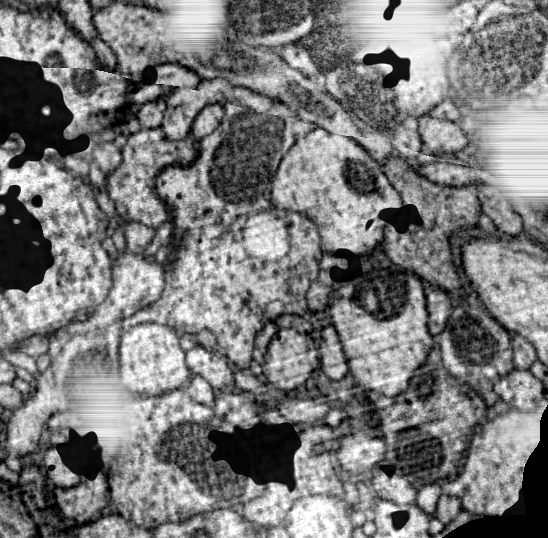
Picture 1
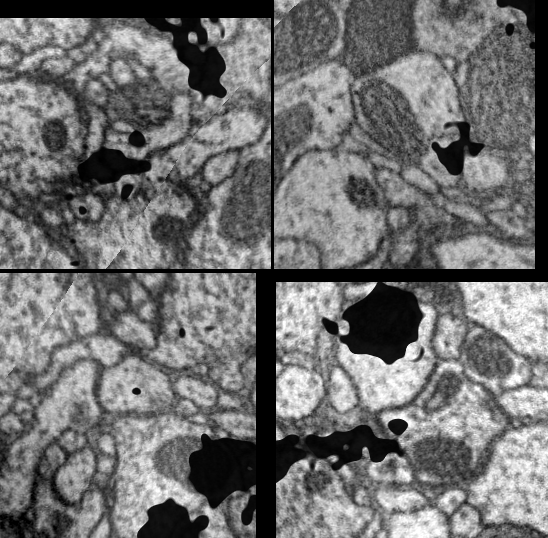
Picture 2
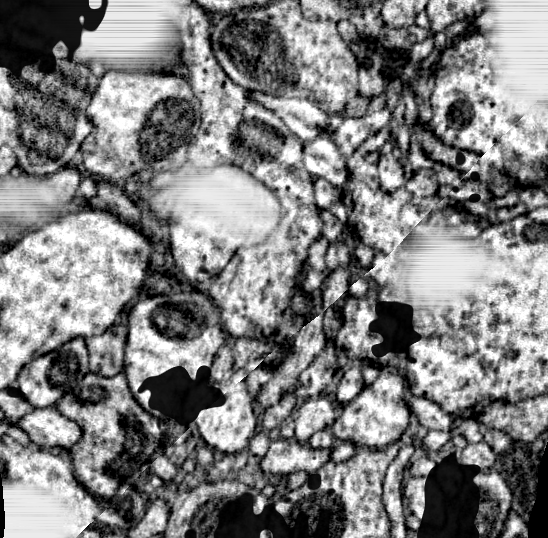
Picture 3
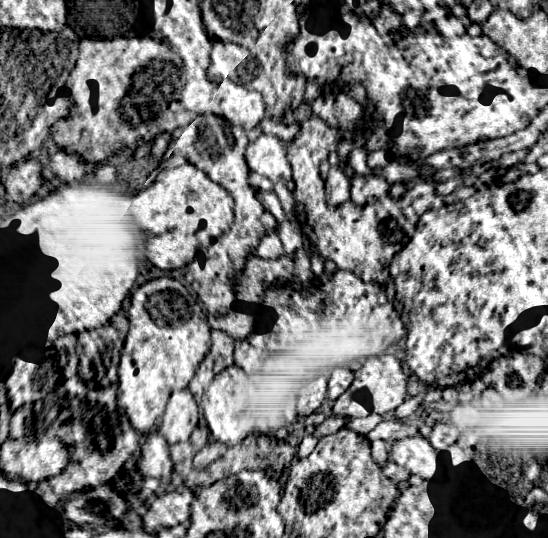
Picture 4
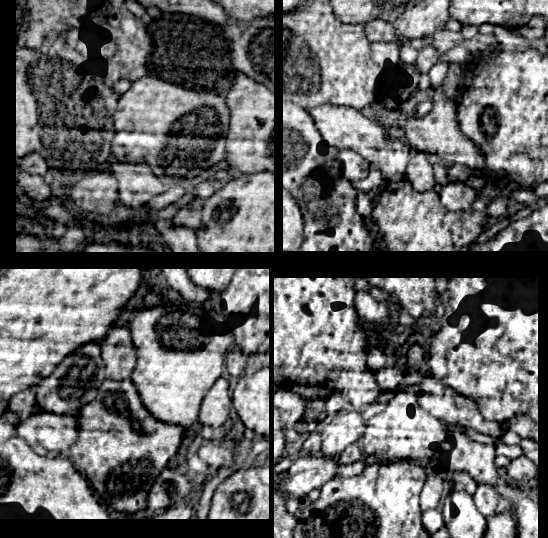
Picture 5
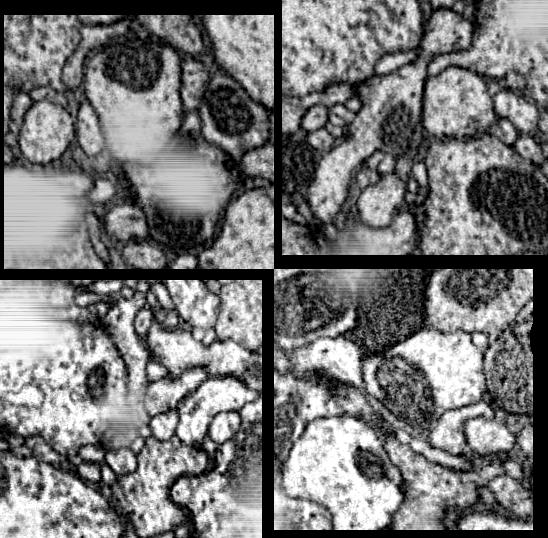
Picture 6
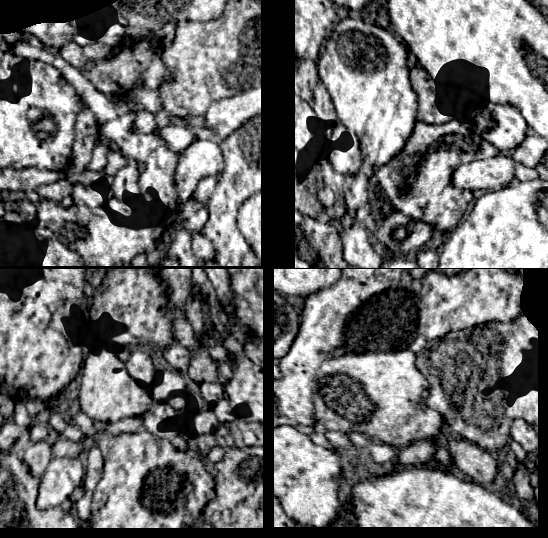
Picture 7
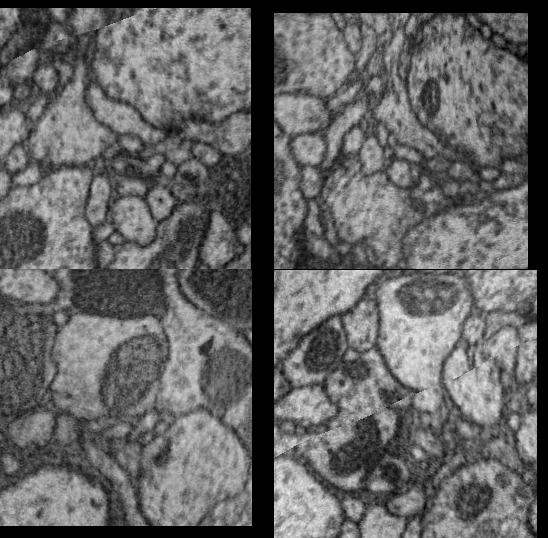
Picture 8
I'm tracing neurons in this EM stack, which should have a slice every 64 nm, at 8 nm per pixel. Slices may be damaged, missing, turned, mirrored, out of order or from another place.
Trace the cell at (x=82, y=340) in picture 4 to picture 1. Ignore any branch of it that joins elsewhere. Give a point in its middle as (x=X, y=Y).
(x=439, y=305)

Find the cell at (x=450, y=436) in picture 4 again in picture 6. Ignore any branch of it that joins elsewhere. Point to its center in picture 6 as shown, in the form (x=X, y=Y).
(x=365, y=177)

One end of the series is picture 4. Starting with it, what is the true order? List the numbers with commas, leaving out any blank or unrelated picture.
4, 7, 3, 8, 5, 2, 6, 1

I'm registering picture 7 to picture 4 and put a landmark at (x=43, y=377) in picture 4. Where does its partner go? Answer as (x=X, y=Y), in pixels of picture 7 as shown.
(x=490, y=123)

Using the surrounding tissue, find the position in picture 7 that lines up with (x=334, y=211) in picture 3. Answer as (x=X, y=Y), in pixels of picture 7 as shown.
(x=185, y=215)

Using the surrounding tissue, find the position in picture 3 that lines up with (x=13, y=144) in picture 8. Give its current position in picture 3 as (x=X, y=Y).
(x=318, y=428)

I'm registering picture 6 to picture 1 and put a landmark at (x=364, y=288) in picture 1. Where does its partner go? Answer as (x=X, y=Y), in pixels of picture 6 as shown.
(x=119, y=60)

